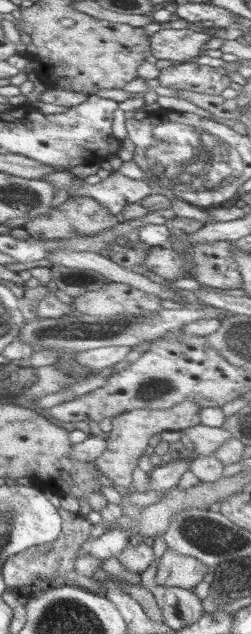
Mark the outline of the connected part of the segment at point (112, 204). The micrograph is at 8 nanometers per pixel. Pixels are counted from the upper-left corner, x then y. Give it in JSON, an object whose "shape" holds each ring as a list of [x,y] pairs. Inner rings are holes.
{"shape":[[[114,172],[106,179],[95,185],[88,185],[81,180],[81,186],[71,197],[90,197],[111,215],[121,213],[125,206],[139,204],[142,199],[149,197],[153,190],[141,180],[128,179]]]}

